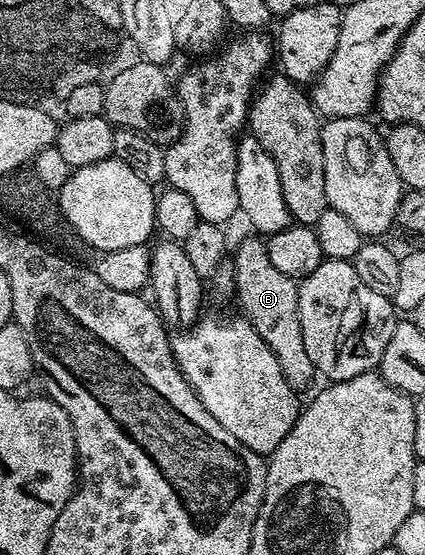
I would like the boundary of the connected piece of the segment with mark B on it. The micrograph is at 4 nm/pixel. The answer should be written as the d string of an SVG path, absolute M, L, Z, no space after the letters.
M250 234L247 240L238 244L234 252L234 291L241 315L268 342L272 354L276 354L276 362L280 362L280 370L284 370L284 378L288 386L302 394L313 380L316 373L312 366L312 358L308 358L308 349L304 346L304 330L300 330L300 314L298 313L298 284L292 278L280 274L276 266L268 259L265 239Z

